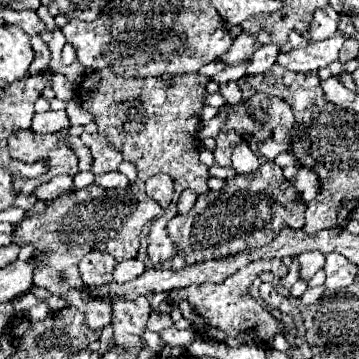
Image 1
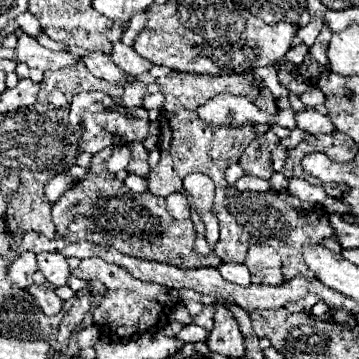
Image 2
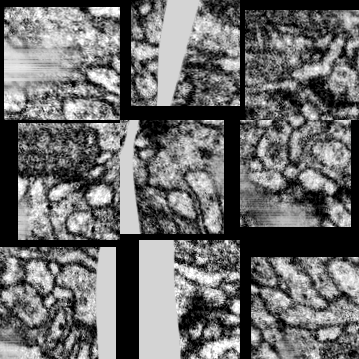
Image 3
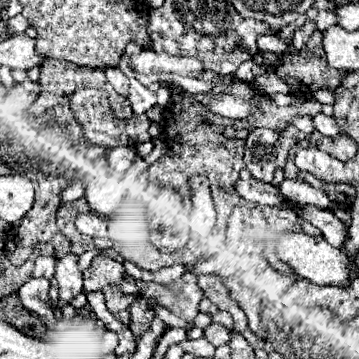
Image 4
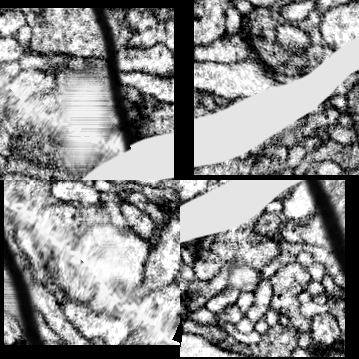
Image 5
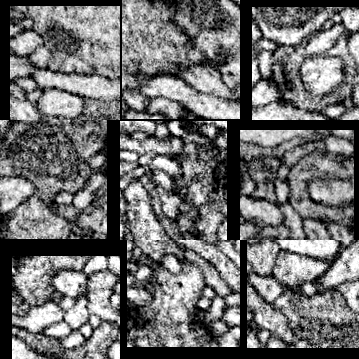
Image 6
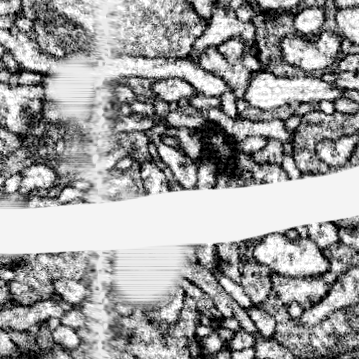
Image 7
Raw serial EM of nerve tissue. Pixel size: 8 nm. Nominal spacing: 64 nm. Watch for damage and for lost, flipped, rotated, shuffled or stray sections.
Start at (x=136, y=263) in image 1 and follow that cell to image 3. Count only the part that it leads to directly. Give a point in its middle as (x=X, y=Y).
(x=275, y=296)

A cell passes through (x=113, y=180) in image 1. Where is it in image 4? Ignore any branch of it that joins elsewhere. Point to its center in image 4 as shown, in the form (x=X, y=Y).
(x=252, y=190)

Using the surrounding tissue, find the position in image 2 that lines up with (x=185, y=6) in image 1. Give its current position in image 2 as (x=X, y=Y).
(x=173, y=6)

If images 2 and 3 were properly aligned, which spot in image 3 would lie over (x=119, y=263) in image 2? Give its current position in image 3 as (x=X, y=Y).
(x=91, y=268)

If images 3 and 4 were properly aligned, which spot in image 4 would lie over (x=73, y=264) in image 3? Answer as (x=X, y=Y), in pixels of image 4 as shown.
(x=104, y=262)

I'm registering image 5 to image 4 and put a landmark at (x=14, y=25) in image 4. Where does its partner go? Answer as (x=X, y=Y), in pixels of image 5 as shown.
(x=10, y=17)

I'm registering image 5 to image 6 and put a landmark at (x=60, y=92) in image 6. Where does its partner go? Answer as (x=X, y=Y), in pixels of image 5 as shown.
(x=41, y=72)

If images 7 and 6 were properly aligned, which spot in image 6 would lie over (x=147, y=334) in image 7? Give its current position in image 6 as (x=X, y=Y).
(x=152, y=307)

